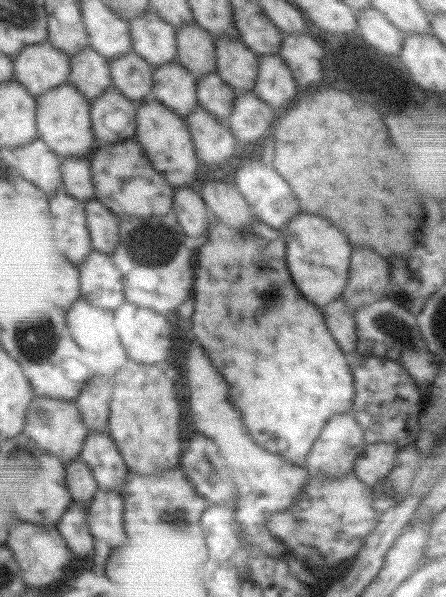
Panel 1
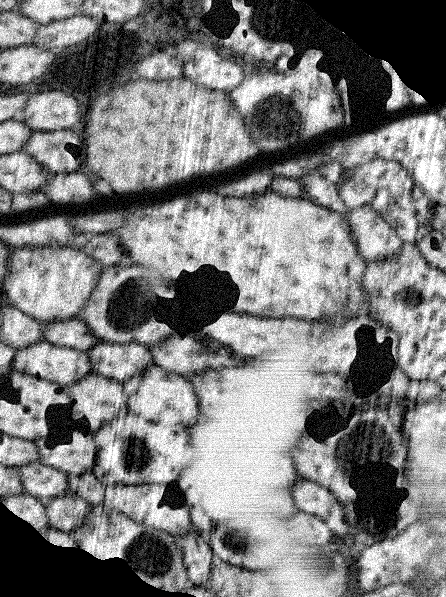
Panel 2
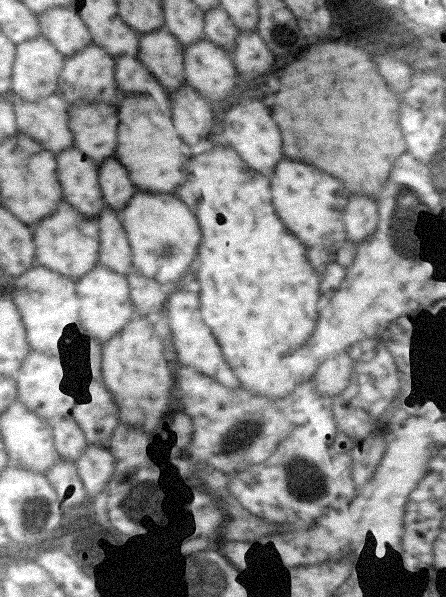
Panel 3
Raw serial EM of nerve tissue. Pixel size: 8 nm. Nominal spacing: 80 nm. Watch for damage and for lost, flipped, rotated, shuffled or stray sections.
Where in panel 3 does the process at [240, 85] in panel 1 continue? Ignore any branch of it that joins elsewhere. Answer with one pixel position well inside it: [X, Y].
[240, 4]

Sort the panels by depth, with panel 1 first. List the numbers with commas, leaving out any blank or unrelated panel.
1, 2, 3

